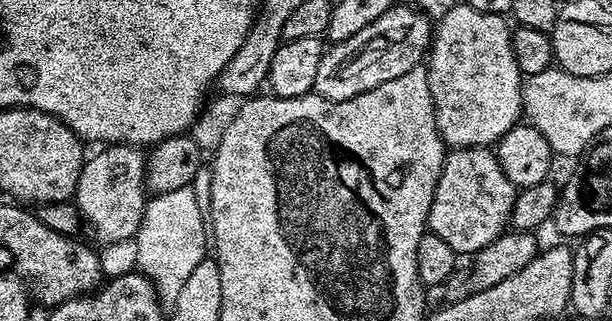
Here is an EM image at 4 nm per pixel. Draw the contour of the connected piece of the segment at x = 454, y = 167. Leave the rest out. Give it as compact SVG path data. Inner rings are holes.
M488 147L454 148L446 155L445 165L439 174L439 182L435 186L435 194L429 211L428 231L443 238L443 242L447 242L447 246L451 246L451 250L459 254L465 254L465 252L472 254L483 250L483 246L495 242L495 238L499 238L502 232L506 231L513 215L513 204L517 200L518 191L511 182L511 178L503 174L497 161L496 151Z

